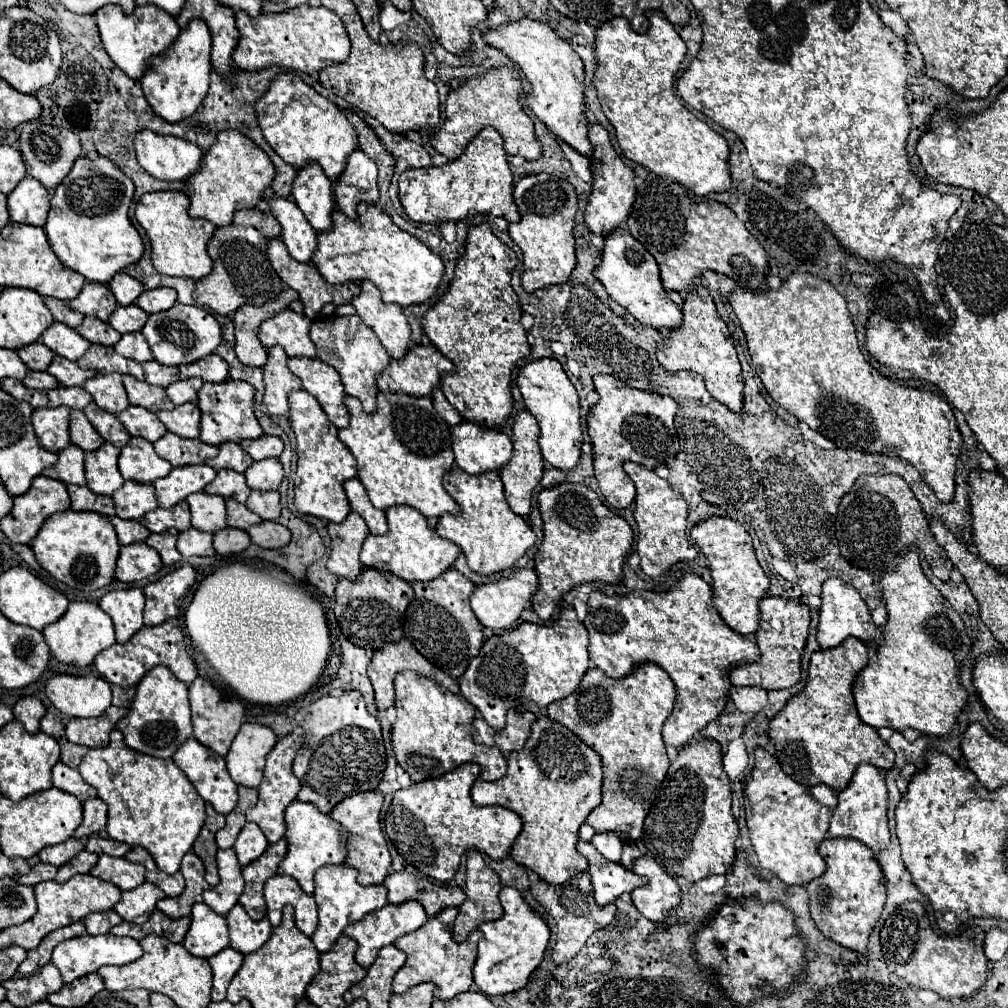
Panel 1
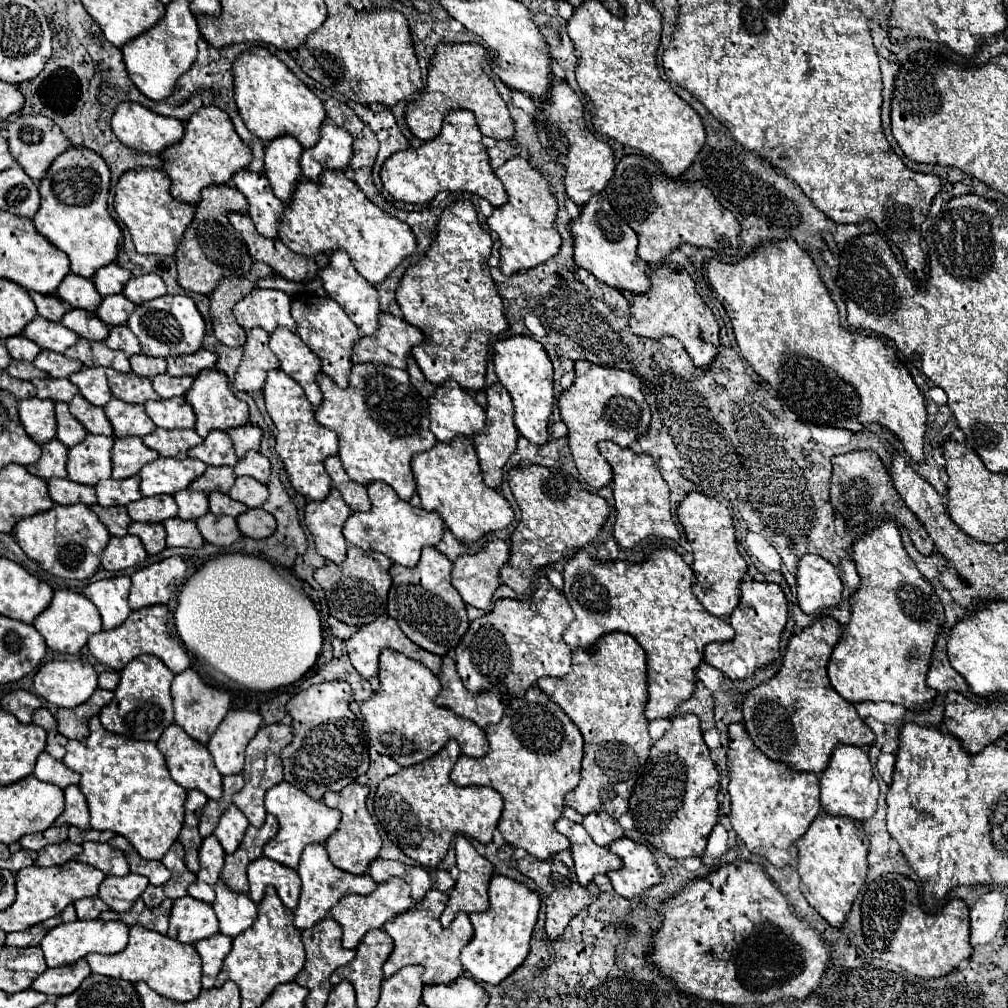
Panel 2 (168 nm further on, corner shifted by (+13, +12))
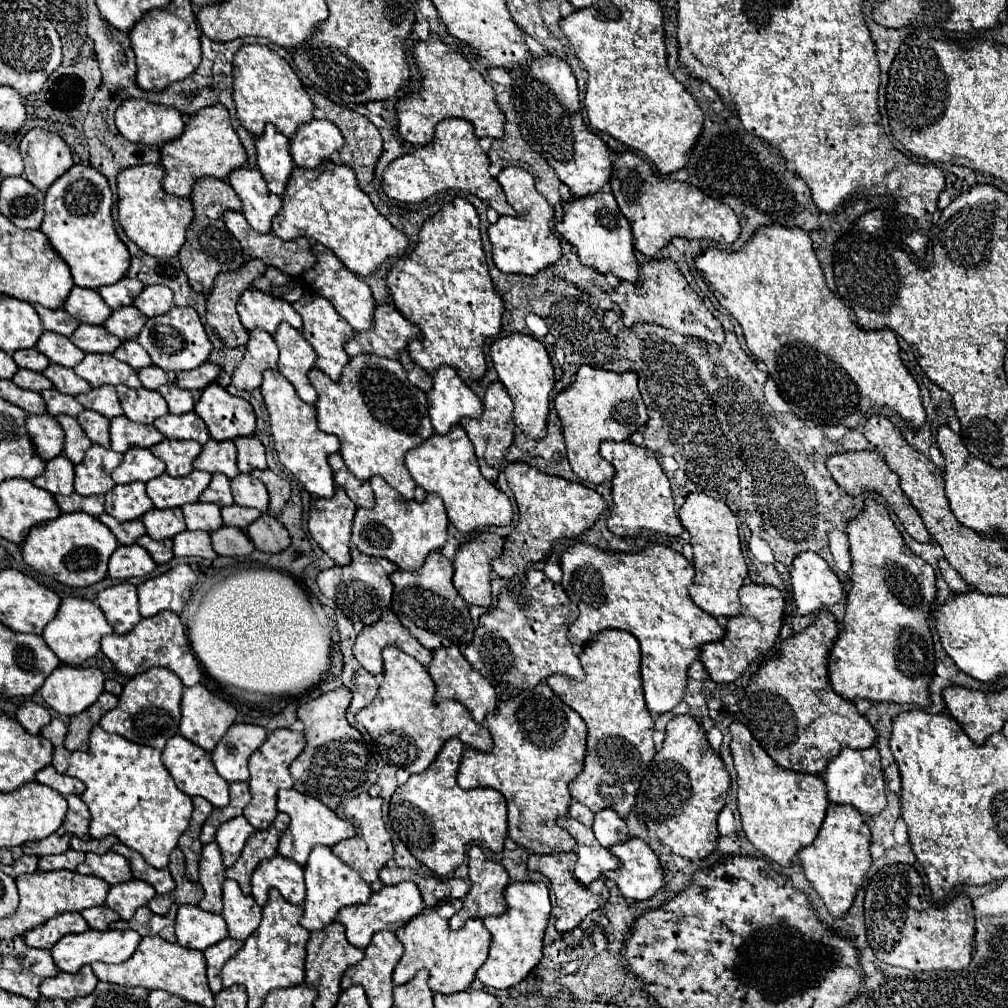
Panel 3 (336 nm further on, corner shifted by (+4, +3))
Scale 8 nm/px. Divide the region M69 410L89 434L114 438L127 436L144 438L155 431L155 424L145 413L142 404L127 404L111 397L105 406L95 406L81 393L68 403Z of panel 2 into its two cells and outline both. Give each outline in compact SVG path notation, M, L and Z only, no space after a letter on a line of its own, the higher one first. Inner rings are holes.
M81 393L73 396L68 403L69 410L89 434L113 437L113 428L103 411L103 407L95 406L85 400Z
M111 397L102 407L113 428L114 438L131 436L142 439L155 431L155 424L145 413L142 404L127 404L119 398Z

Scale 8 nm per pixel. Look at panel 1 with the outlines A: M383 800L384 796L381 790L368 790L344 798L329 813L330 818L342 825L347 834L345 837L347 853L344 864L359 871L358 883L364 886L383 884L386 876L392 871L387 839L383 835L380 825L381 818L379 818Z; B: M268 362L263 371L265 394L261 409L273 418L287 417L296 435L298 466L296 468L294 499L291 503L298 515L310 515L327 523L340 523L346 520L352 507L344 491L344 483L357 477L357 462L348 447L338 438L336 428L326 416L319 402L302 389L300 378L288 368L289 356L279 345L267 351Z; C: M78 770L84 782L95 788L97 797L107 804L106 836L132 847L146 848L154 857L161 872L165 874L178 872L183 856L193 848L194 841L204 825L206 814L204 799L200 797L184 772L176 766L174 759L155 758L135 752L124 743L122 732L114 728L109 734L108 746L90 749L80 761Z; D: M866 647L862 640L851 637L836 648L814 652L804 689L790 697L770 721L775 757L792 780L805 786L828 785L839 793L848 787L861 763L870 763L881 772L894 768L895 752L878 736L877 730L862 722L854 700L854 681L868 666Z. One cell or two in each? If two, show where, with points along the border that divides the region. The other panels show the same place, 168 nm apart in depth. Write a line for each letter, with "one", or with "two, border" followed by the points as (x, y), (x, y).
A: one
B: two, border (301, 389), (294, 390), (288, 396), (288, 415)
C: one
D: one

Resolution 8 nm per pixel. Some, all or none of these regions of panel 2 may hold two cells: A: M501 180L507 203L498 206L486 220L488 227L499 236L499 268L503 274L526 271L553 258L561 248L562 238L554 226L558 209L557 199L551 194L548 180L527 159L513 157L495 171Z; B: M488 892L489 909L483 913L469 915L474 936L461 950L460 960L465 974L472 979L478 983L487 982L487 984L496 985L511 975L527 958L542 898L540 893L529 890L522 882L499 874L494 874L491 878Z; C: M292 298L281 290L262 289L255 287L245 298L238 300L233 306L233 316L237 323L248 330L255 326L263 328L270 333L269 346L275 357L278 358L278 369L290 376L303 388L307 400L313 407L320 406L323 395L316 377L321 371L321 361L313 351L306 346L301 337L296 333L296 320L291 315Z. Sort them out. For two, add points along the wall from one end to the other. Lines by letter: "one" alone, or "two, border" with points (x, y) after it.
A: one
B: one
C: two, border (295, 332), (286, 327), (278, 326), (270, 333)

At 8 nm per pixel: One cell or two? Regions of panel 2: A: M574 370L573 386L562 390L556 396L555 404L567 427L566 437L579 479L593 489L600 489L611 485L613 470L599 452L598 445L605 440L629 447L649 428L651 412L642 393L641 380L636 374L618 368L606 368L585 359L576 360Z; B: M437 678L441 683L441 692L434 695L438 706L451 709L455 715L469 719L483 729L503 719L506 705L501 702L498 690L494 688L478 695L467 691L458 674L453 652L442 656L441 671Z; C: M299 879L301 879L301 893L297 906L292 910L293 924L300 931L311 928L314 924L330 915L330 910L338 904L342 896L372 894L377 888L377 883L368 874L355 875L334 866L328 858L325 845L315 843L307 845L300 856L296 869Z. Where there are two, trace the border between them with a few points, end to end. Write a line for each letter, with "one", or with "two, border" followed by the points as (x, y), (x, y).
A: one
B: one
C: one

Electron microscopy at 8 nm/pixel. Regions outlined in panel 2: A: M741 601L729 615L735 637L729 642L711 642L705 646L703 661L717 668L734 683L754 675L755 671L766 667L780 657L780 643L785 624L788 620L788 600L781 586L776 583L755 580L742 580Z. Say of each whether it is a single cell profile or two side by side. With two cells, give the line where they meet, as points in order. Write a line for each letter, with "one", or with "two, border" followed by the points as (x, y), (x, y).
A: one

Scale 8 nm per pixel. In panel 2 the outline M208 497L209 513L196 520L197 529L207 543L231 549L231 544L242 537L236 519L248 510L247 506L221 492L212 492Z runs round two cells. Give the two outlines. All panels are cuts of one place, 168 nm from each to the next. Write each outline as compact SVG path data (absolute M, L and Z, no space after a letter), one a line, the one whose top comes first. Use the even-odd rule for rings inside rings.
M212 492L209 497L209 511L216 515L226 515L236 518L241 514L244 514L247 506L241 502L236 502L221 492Z
M209 511L205 516L196 520L197 529L203 539L217 547L232 548L242 537L236 518L226 515L216 515Z

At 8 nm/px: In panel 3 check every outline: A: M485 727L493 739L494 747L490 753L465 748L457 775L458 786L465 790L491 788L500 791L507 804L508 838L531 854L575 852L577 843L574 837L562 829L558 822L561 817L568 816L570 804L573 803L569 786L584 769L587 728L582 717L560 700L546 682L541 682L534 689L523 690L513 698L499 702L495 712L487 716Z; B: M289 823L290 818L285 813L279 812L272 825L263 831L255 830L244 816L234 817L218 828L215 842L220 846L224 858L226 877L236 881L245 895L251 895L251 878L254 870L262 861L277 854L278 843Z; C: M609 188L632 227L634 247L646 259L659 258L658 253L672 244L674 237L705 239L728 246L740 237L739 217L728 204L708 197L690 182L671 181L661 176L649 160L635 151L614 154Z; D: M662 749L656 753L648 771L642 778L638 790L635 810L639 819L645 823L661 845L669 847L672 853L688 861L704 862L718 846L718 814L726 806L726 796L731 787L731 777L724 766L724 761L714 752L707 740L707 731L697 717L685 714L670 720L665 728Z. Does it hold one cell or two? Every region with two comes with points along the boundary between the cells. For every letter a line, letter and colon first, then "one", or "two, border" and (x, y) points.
A: one
B: two, border (255, 830), (246, 841), (239, 857), (226, 868)
C: one
D: one

